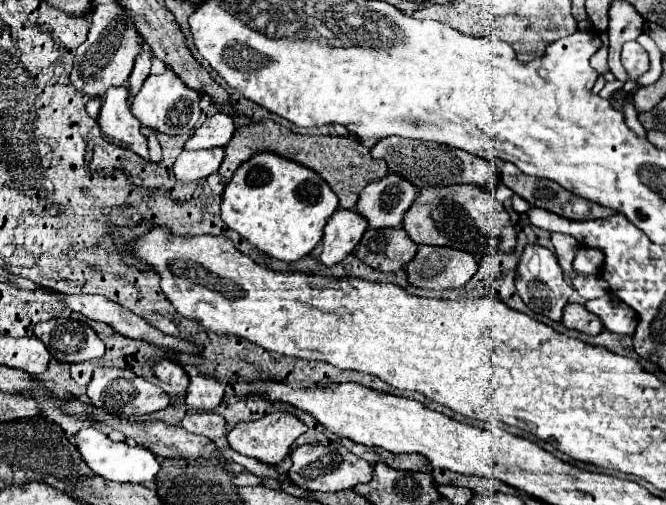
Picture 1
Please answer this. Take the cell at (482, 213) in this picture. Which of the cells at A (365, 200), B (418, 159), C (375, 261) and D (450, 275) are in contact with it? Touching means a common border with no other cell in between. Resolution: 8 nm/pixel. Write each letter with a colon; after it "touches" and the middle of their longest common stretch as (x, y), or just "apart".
A: touches (409, 207)
B: touches (459, 183)
C: touches (409, 236)
D: touches (452, 247)

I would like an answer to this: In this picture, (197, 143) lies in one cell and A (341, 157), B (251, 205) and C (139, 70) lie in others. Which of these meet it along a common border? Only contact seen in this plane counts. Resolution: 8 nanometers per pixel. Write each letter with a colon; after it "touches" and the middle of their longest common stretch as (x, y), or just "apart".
A: touches (232, 135)
B: apart
C: apart

